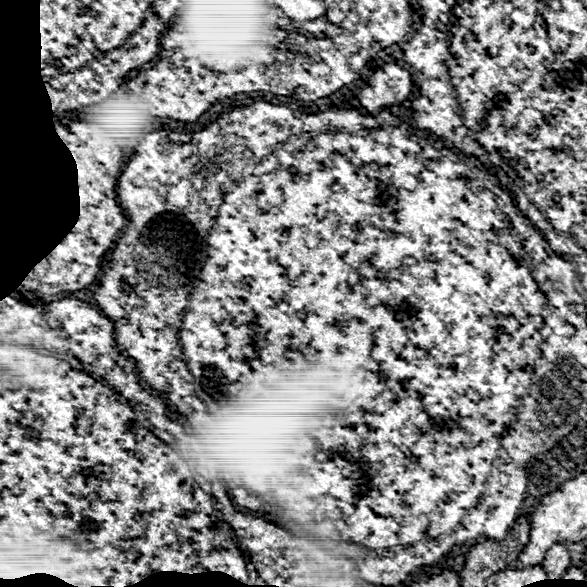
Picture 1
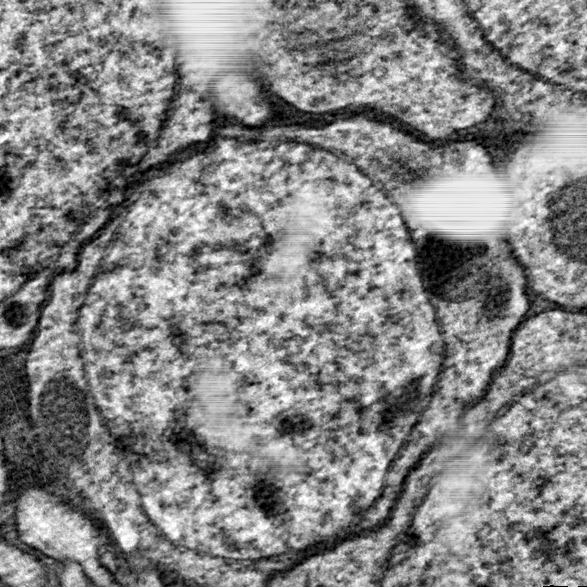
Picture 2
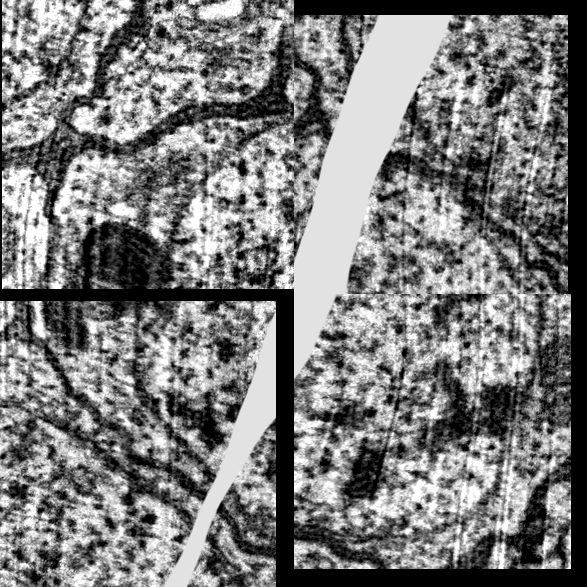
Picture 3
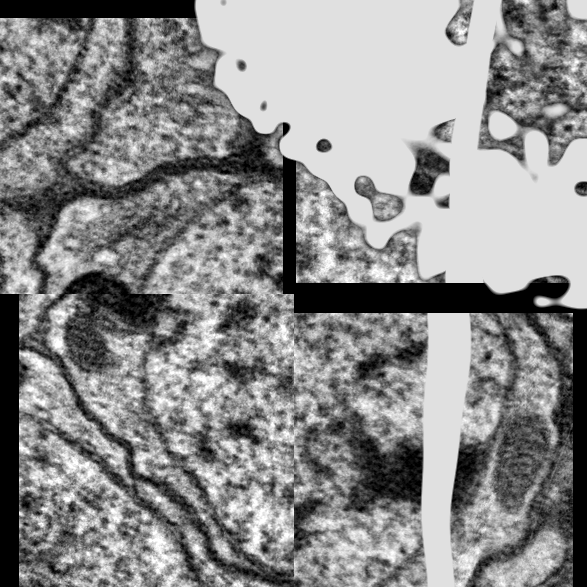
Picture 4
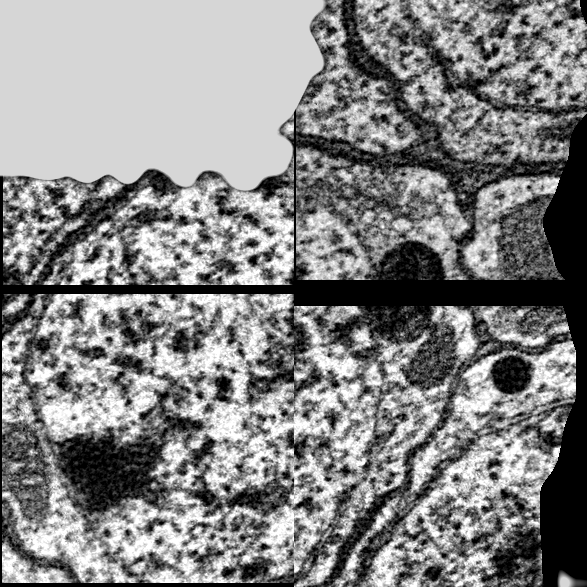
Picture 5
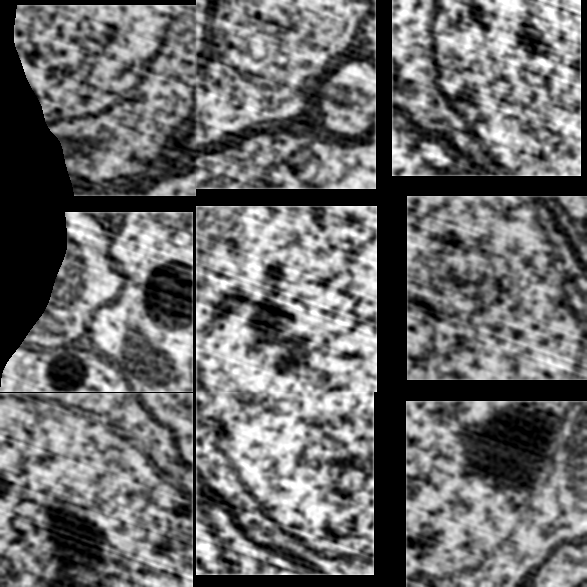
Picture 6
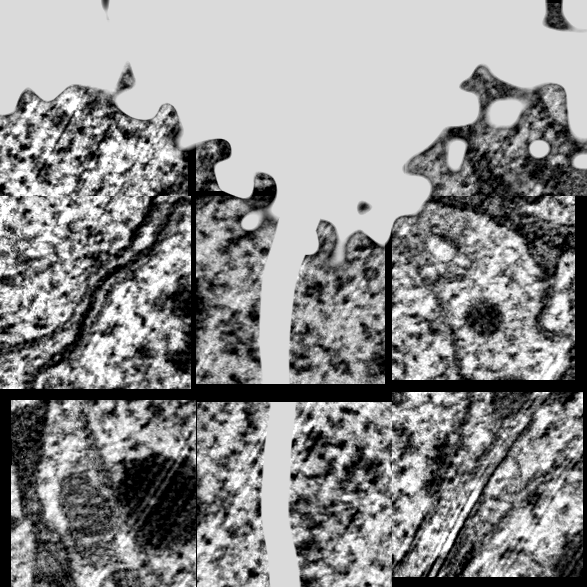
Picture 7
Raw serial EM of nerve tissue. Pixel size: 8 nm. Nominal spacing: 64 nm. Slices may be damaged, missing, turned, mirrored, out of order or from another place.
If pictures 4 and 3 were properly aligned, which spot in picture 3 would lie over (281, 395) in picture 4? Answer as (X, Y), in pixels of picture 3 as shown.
(328, 365)

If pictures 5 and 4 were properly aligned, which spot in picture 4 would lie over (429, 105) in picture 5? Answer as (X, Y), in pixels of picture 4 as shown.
(73, 139)

